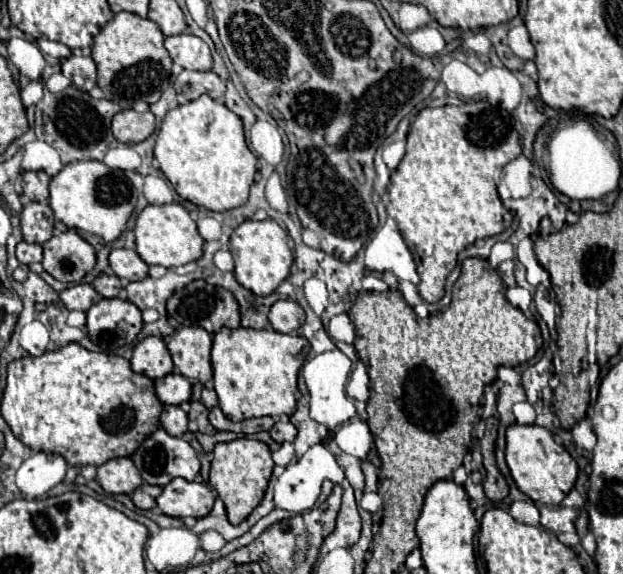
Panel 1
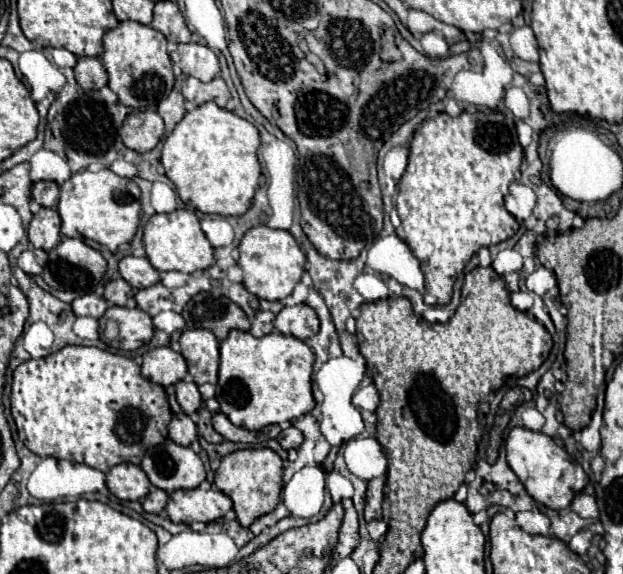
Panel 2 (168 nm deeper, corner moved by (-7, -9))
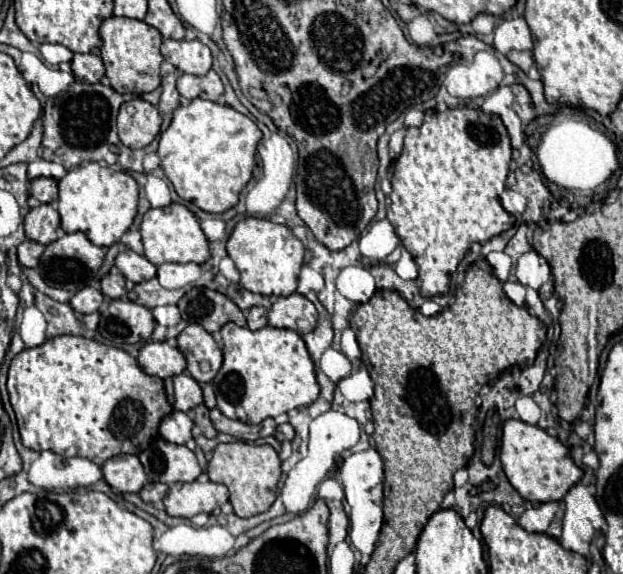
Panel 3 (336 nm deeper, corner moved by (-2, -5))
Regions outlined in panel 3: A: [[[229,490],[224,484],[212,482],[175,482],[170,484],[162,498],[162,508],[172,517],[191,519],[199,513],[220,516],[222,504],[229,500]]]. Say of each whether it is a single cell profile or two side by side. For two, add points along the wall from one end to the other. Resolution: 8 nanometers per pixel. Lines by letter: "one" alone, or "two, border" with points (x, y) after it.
A: one

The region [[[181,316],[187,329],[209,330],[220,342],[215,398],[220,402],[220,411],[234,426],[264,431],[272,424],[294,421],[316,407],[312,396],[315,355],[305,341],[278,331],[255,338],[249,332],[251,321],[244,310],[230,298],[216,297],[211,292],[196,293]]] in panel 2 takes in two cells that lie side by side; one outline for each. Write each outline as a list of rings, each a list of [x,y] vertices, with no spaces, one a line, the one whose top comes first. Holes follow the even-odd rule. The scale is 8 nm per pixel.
[[[211,292],[196,293],[184,306],[181,316],[187,329],[209,330],[219,342],[231,330],[250,331],[251,321],[238,304],[226,296],[213,296]]]
[[[231,330],[219,343],[216,400],[234,426],[264,431],[272,424],[294,421],[316,407],[313,398],[315,355],[305,341],[281,332],[255,338],[249,331]]]

